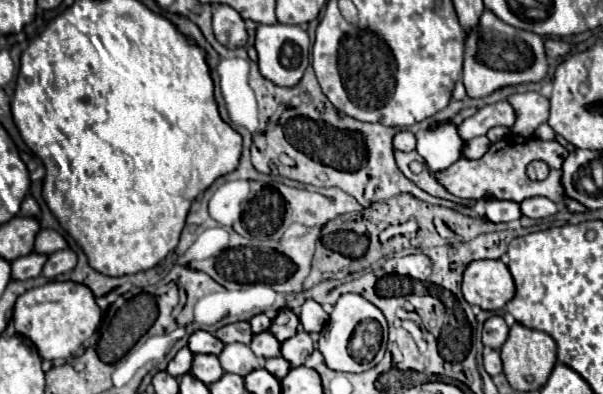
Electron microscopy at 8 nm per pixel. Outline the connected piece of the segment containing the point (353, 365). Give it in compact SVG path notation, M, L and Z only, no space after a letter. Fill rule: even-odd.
M343 294L337 304L333 306L333 312L329 314L329 322L327 326L321 330L321 338L319 338L319 350L321 354L325 356L325 364L331 368L331 370L337 370L337 372L365 372L373 366L373 362L367 362L367 364L361 364L357 360L353 360L353 356L349 354L349 340L351 340L351 334L355 330L355 326L359 324L365 324L365 332L363 336L381 336L381 328L383 328L383 338L381 338L381 344L387 345L388 341L388 323L381 310L376 306L367 302L363 296L359 294Z

